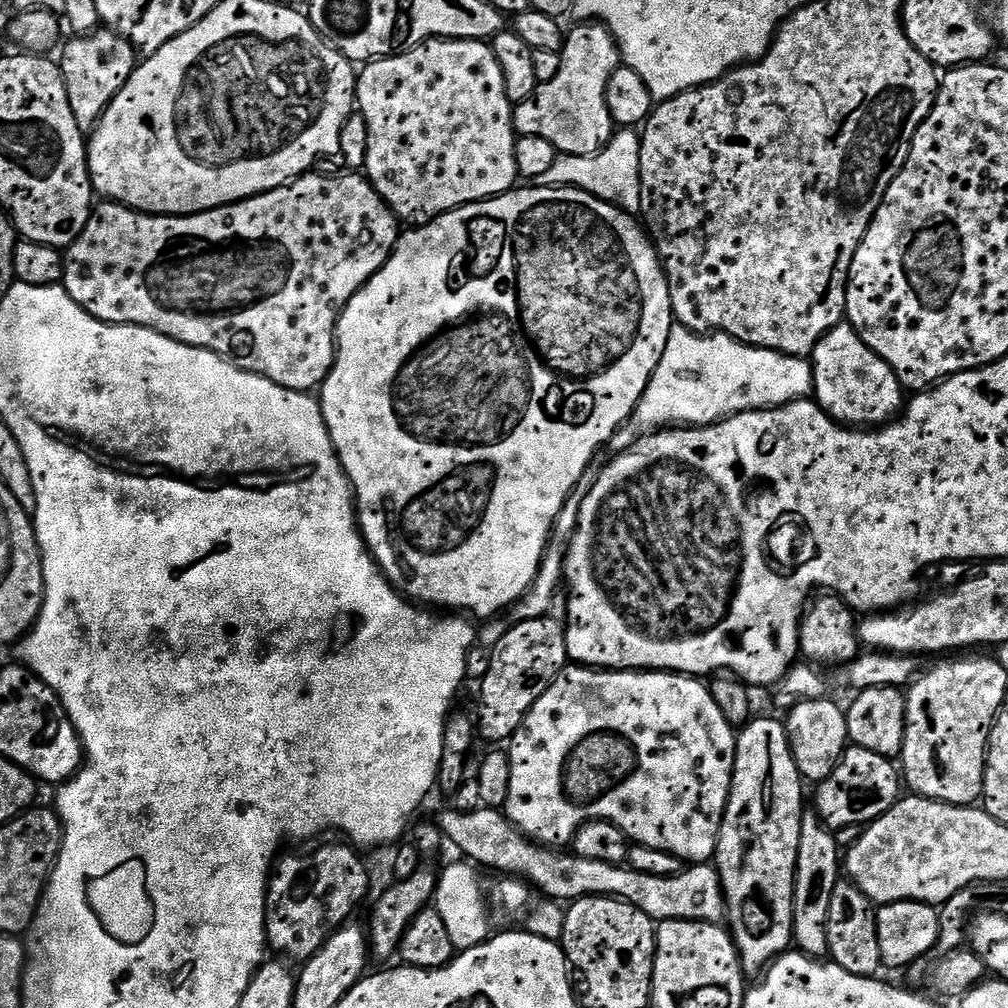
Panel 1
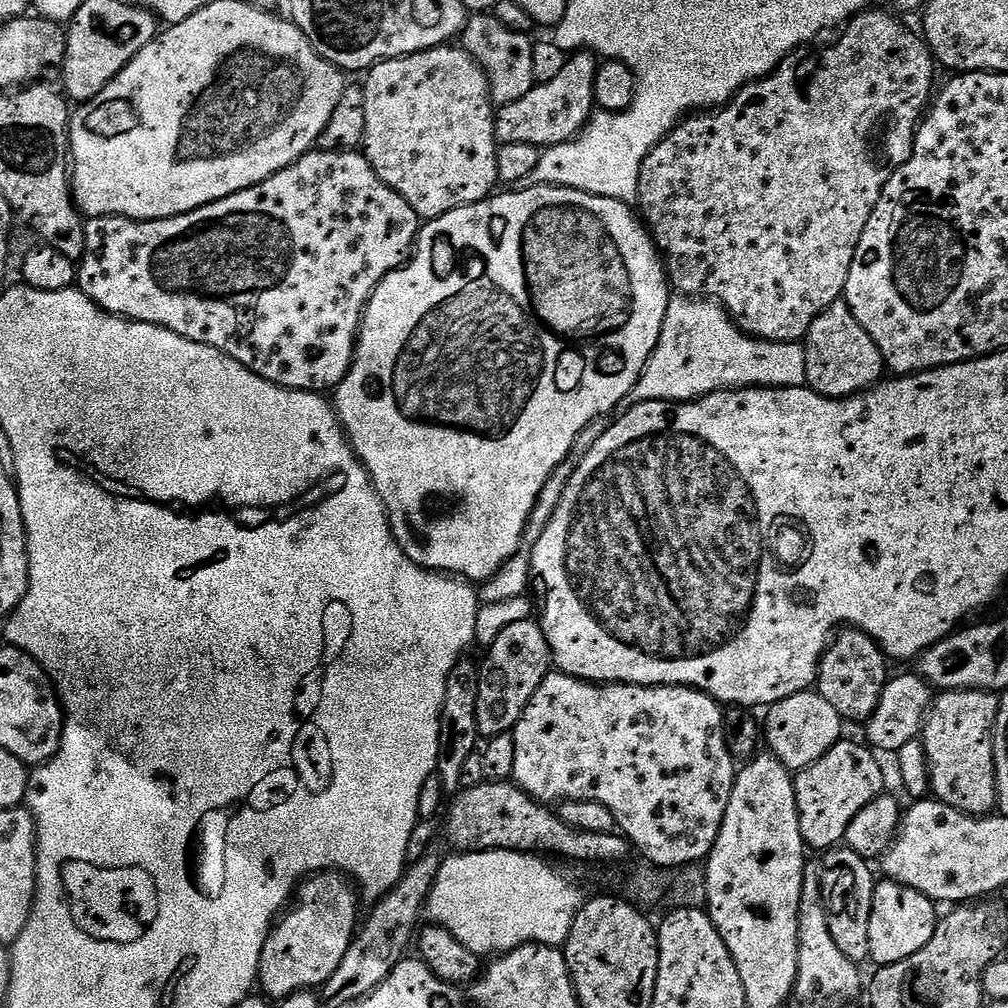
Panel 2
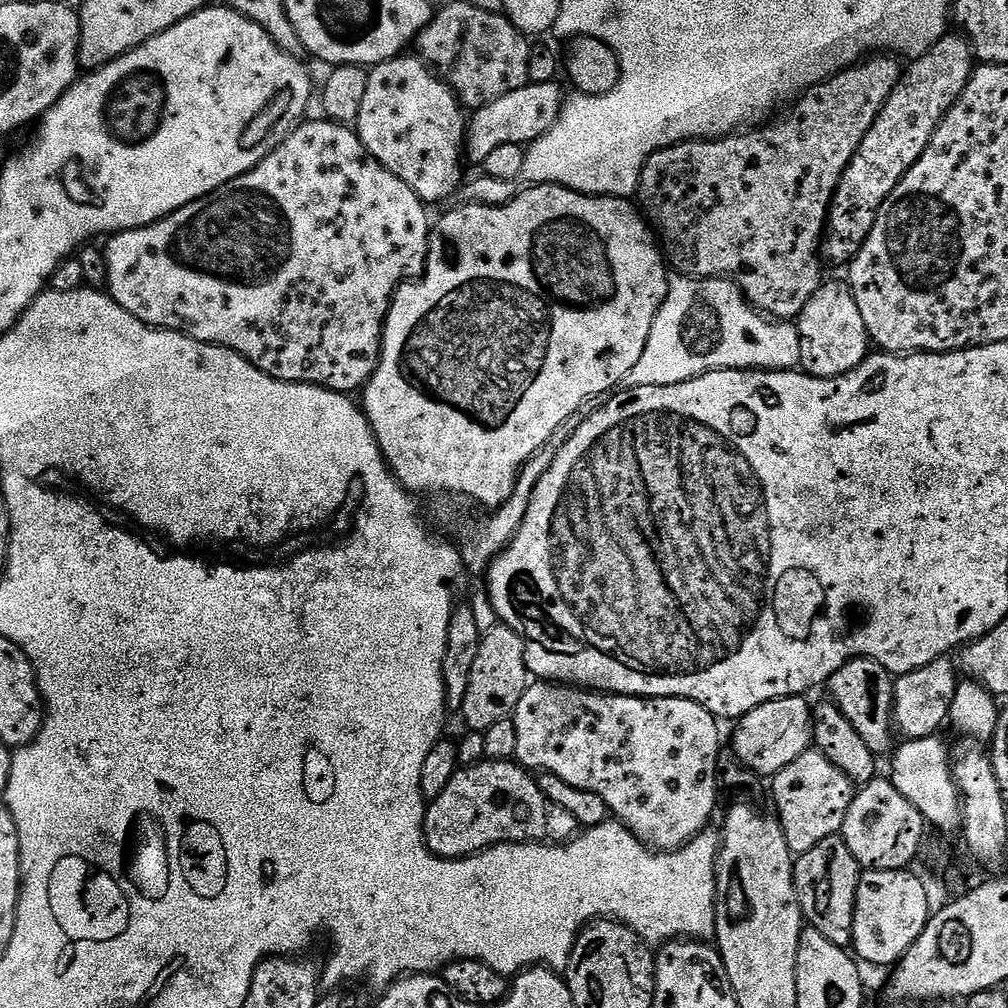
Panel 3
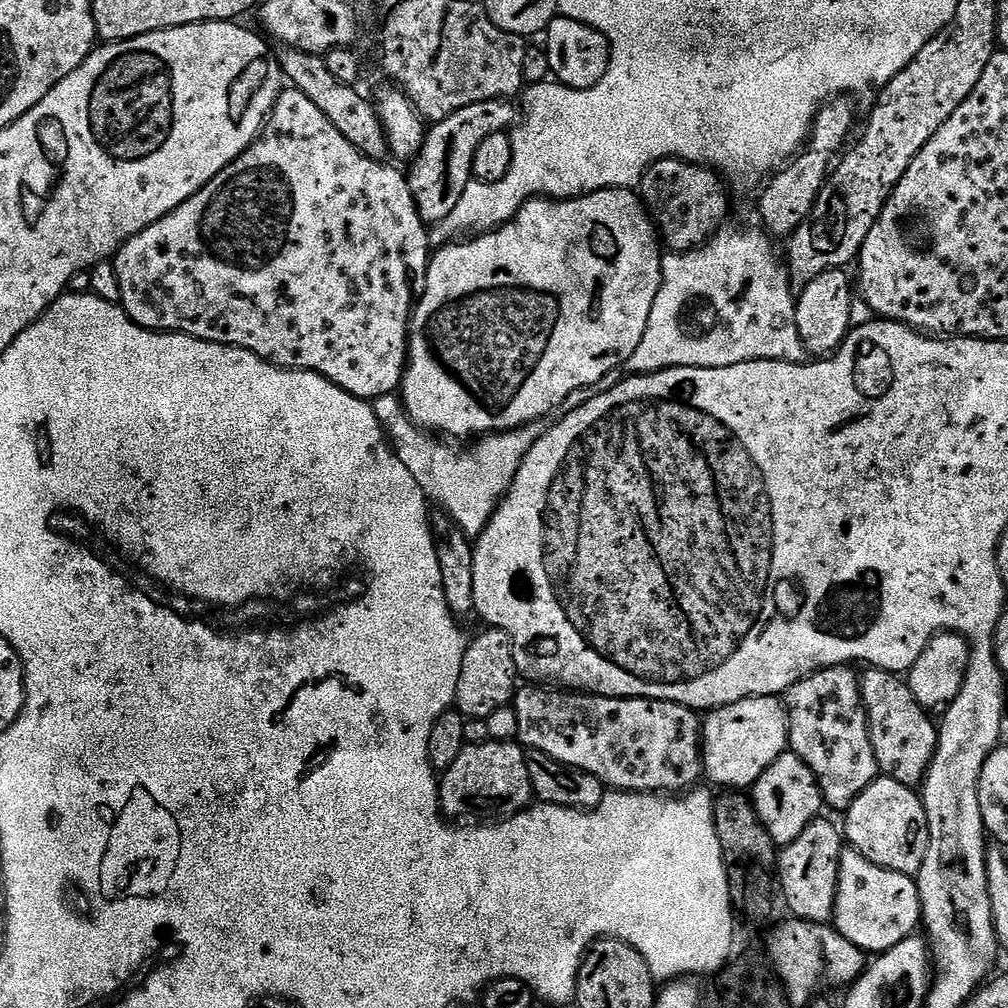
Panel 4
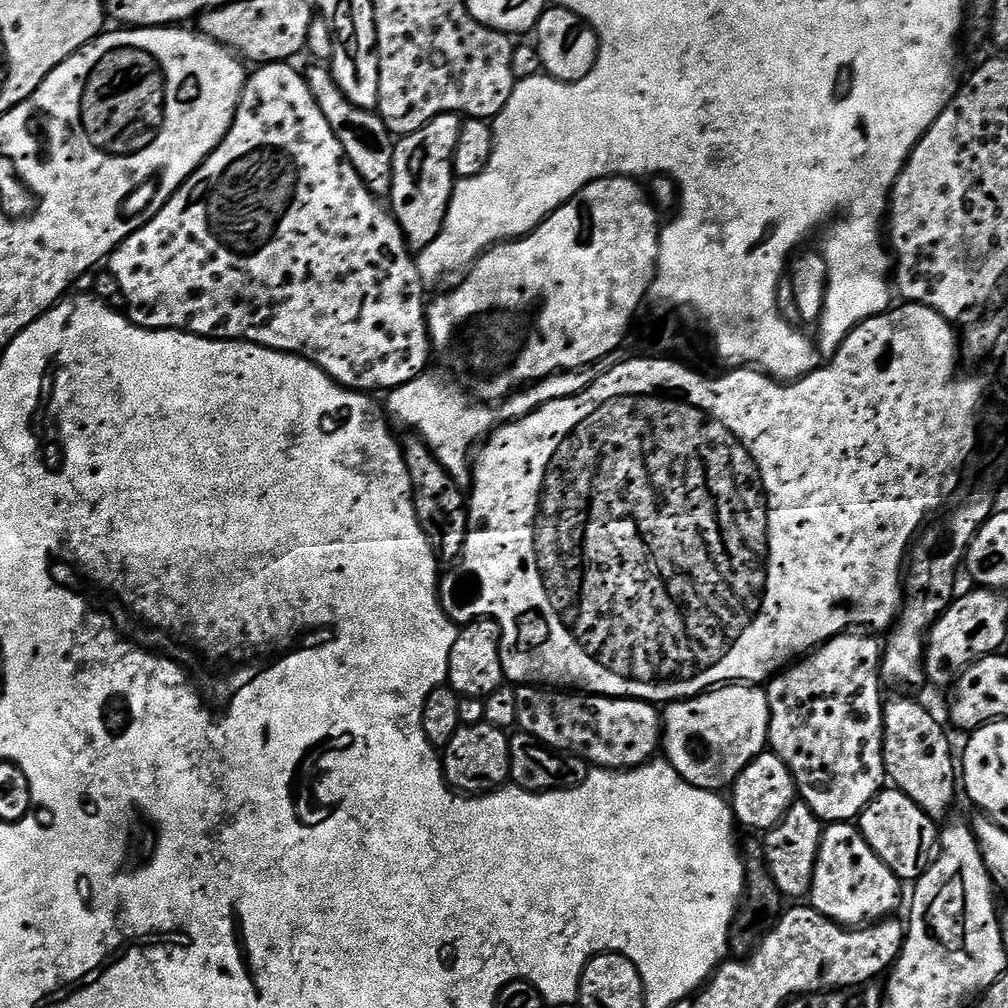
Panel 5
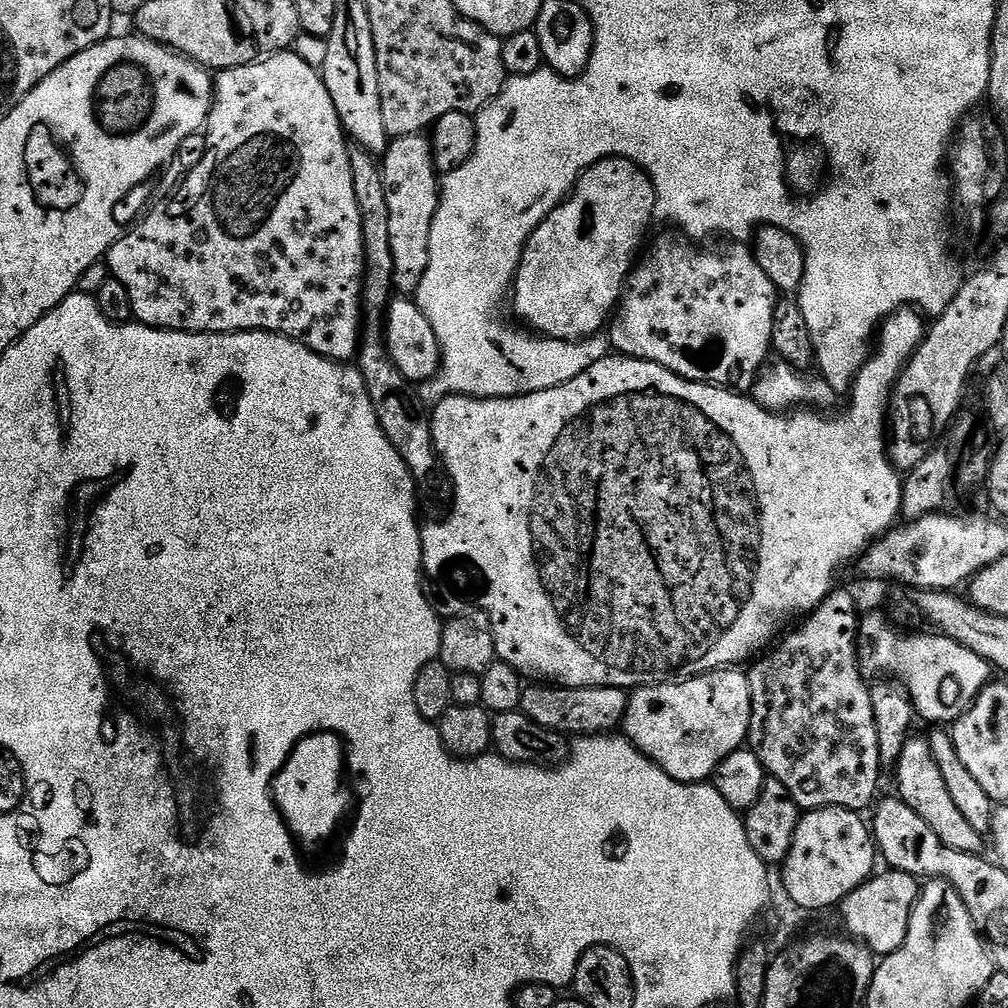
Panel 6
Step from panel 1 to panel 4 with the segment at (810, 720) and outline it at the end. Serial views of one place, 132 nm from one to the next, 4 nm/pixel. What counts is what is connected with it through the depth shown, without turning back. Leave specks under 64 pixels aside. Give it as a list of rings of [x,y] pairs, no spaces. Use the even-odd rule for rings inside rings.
[[[751,696],[721,708],[713,708],[702,720],[703,775],[724,790],[748,790],[788,747],[788,712],[783,699]]]

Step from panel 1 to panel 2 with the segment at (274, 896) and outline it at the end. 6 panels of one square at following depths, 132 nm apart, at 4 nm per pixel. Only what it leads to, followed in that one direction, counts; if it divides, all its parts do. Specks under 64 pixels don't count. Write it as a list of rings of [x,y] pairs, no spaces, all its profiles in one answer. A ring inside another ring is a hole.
[[[331,870],[317,872],[297,887],[290,907],[272,925],[272,930],[262,946],[258,988],[269,1001],[282,1001],[287,996],[293,996],[295,992],[323,989],[324,983],[334,978],[334,970],[338,970],[342,958],[346,958],[346,950],[350,950],[350,942],[356,937],[362,920],[356,896],[358,897],[358,892],[353,881],[344,873]]]

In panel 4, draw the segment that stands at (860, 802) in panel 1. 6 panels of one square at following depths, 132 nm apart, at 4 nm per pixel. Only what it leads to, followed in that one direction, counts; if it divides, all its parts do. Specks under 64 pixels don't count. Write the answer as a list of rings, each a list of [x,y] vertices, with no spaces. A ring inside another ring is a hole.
[[[790,750],[766,766],[766,770],[752,785],[750,795],[758,818],[778,846],[794,842],[794,838],[806,830],[809,822],[817,819],[823,813],[820,811],[826,808],[824,794],[814,770],[810,770],[810,766],[806,766],[806,762],[802,762],[802,758]]]

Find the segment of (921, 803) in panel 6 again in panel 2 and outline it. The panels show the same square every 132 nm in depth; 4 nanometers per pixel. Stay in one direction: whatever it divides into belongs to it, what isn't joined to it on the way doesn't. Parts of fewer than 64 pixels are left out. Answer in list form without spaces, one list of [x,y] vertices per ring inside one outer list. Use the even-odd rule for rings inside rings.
[[[845,627],[835,633],[834,639],[824,650],[820,666],[816,669],[815,691],[826,698],[826,702],[830,702],[830,706],[834,706],[845,721],[867,722],[880,705],[882,690],[890,679],[890,671],[884,663],[884,650],[875,640],[858,628]]]

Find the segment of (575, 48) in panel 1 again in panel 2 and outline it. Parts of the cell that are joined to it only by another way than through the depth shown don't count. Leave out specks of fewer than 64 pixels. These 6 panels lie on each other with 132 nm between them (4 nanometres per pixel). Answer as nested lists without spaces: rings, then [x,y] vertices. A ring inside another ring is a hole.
[[[573,55],[566,66],[562,66],[562,74],[558,74],[558,78],[537,84],[530,90],[530,94],[526,94],[526,98],[518,98],[518,102],[503,105],[496,114],[497,141],[500,144],[526,142],[543,150],[551,148],[553,144],[565,144],[567,140],[572,140],[594,115],[594,78],[597,67],[595,55]]]

